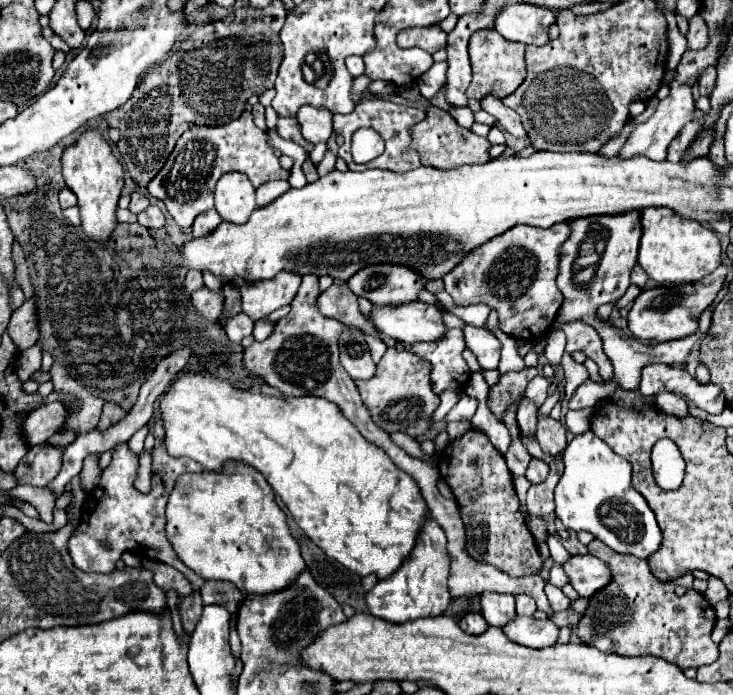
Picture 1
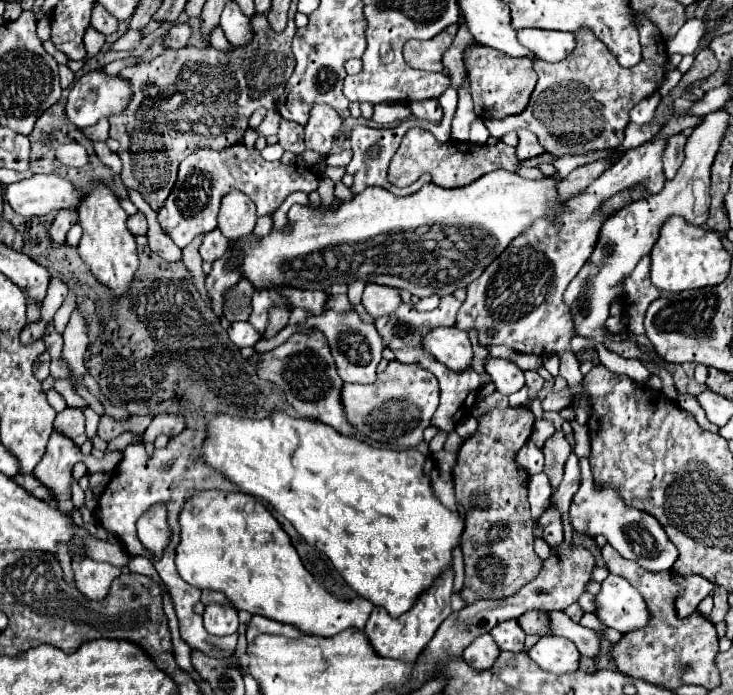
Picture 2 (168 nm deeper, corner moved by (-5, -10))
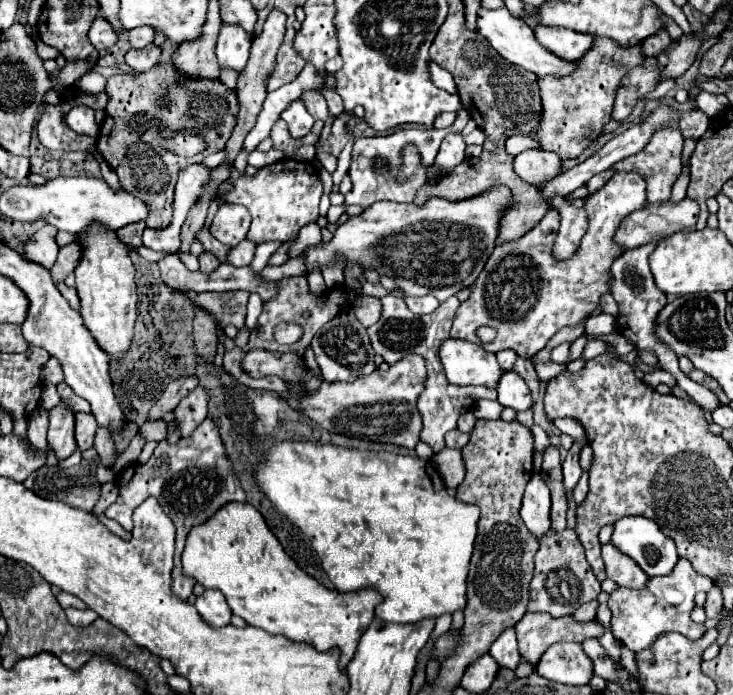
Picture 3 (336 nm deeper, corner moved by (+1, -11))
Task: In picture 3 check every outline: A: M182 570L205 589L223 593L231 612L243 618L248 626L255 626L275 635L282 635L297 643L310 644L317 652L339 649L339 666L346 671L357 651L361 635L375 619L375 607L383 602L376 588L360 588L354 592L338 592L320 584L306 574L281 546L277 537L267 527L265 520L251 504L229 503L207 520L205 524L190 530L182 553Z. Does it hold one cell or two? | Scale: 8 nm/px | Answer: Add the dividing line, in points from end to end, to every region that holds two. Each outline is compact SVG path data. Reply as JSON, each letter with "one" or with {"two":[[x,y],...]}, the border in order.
{"A":"one"}

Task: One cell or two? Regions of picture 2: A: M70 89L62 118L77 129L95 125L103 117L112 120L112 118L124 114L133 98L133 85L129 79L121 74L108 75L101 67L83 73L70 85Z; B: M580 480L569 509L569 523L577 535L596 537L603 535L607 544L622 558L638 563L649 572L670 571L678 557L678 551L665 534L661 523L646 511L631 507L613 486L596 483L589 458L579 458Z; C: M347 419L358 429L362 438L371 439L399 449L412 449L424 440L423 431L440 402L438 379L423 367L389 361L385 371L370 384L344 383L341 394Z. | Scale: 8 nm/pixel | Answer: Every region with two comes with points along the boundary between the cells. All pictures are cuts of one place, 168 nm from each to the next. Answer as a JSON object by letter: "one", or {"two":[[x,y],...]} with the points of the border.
{"A":"one","B":"one","C":"one"}

